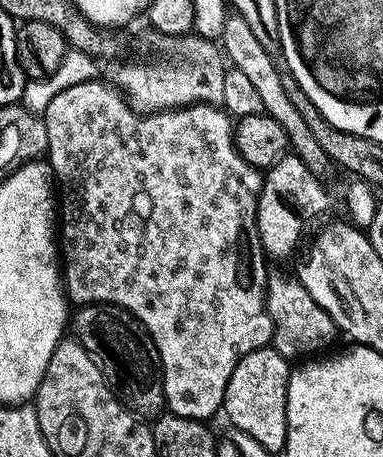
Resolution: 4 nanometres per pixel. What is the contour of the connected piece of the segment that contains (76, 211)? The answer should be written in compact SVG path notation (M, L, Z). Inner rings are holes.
M75 84L64 92L59 92L47 104L47 133L49 134L49 167L54 179L63 187L61 192L61 242L95 242L95 226L99 218L133 218L133 228L149 228L149 258L135 258L135 268L65 268L65 291L68 301L75 306L102 304L122 308L136 316L150 331L159 346L159 357L163 363L165 394L170 415L211 422L215 415L223 412L225 390L229 390L229 378L233 370L249 354L262 348L272 347L275 338L273 318L267 313L264 285L255 284L251 277L251 236L258 237L259 194L263 191L264 173L251 168L235 145L235 124L222 107L196 104L189 108L176 108L174 112L152 112L140 114L127 103L118 87L107 84ZM111 164L111 172L103 176L103 181L91 176L91 172L103 172Z

